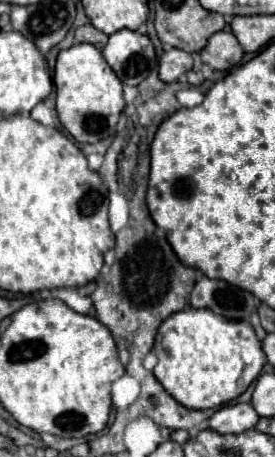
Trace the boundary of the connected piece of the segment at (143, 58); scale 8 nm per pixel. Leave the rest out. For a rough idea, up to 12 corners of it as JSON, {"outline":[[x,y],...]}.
{"outline":[[110,35],[102,55],[124,85],[158,65],[150,37]]}

